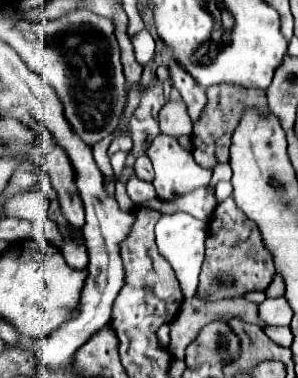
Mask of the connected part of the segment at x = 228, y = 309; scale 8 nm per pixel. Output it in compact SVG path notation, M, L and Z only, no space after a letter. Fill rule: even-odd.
M197 297L183 301L177 317L171 321L171 343L169 349L173 351L173 357L185 359L185 349L189 343L195 341L199 331L212 321L241 317L247 323L255 323L261 329L267 327L267 323L259 317L257 303L241 299L224 299L221 301L199 301Z

